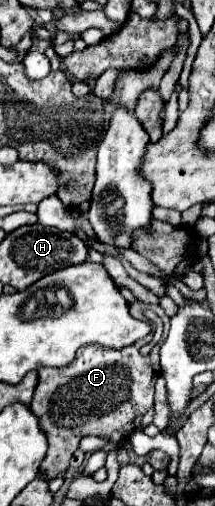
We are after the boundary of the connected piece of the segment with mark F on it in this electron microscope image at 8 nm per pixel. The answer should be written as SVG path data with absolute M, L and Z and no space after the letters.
M141 301L129 303L130 314L139 320L144 320L145 309L154 311L163 322L164 332L162 339L147 357L143 357L140 348L149 343L153 337L153 330L144 339L123 347L123 349L105 349L97 345L81 347L77 357L69 367L53 369L41 367L37 371L39 381L29 403L29 409L37 415L41 431L47 435L47 455L39 467L39 475L47 481L63 475L69 467L73 451L81 437L85 435L105 435L115 445L121 439L127 439L133 431L139 429L141 417L153 405L153 387L159 375L159 347L167 337L170 327L170 318L158 304L147 304Z

